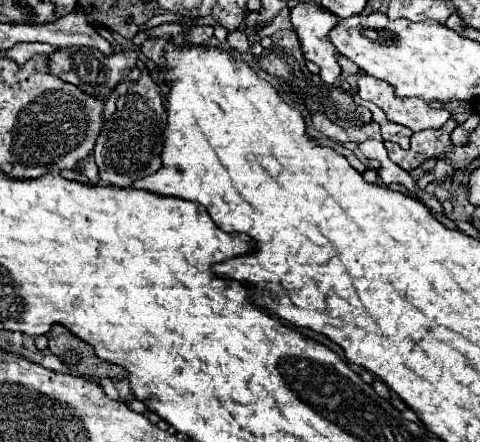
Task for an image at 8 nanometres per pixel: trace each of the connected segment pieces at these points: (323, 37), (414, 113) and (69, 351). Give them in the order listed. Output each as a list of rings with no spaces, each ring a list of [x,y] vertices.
[[[298,3],[290,11],[290,19],[298,33],[304,57],[320,67],[322,81],[342,81],[336,47],[328,39],[328,33],[338,23],[338,17],[316,3]]]
[[[362,75],[358,79],[358,95],[366,101],[376,103],[390,121],[400,123],[412,131],[438,129],[450,119],[450,111],[434,109],[420,99],[398,97],[390,83],[374,79],[370,75]]]
[[[54,325],[48,333],[48,347],[54,355],[58,355],[74,373],[84,377],[112,377],[122,379],[128,375],[128,371],[120,365],[106,363],[96,357],[94,347],[90,347],[86,341],[72,335],[64,325]]]

